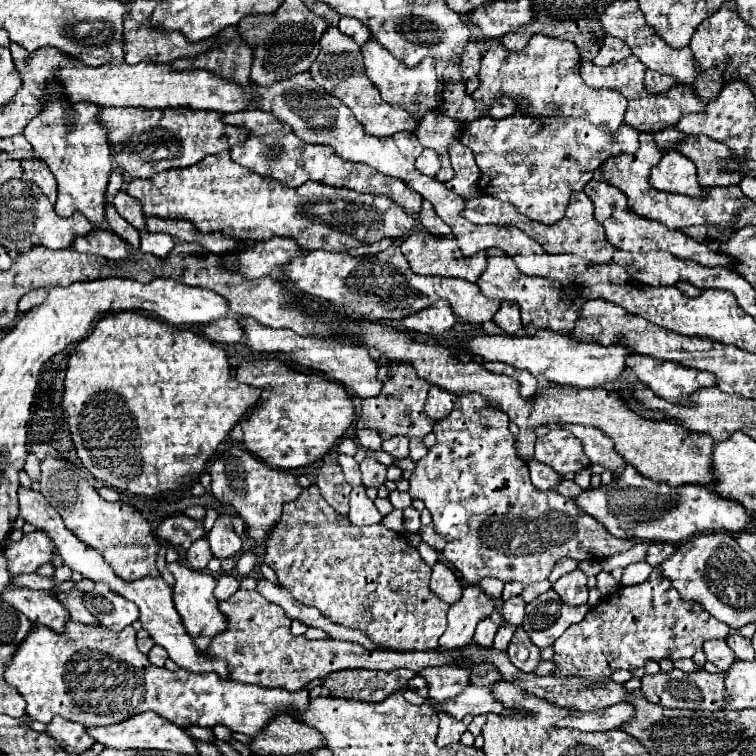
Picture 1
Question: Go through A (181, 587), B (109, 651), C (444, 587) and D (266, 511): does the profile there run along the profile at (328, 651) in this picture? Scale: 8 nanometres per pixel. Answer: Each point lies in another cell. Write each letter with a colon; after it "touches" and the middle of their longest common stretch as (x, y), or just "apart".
A: touches (227, 620)
B: touches (266, 687)
C: apart
D: apart

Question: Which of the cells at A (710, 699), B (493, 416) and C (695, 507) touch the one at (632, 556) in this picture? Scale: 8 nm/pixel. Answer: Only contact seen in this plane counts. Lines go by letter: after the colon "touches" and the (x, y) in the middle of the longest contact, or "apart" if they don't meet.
A: apart
B: touches (618, 553)
C: touches (642, 540)

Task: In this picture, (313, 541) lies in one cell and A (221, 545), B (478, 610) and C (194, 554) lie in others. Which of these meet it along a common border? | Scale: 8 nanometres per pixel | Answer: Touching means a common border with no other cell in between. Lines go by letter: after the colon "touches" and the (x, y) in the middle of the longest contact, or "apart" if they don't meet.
A: apart
B: touches (445, 627)
C: apart

